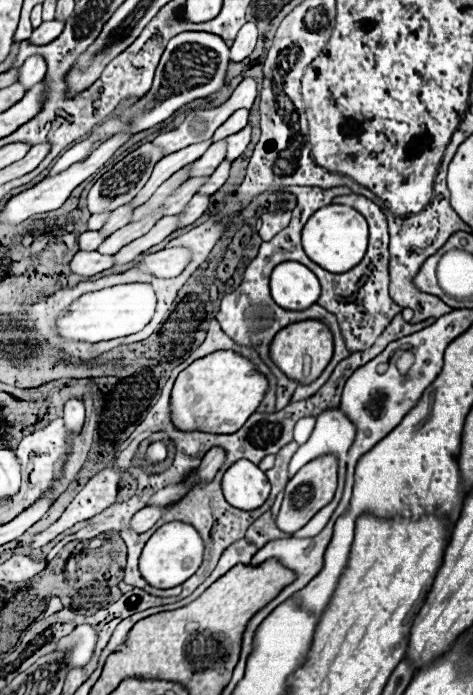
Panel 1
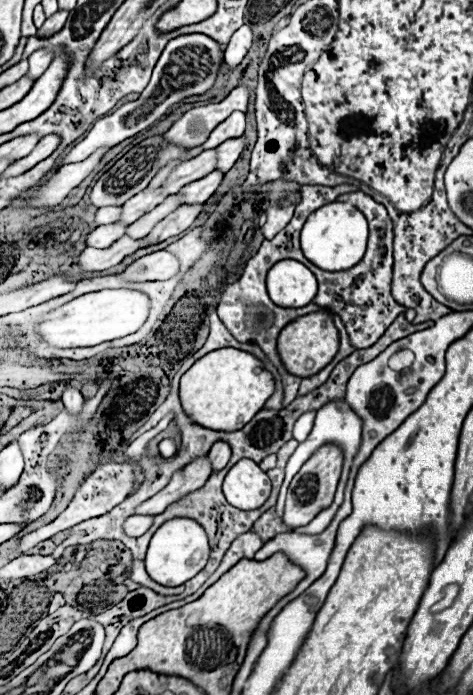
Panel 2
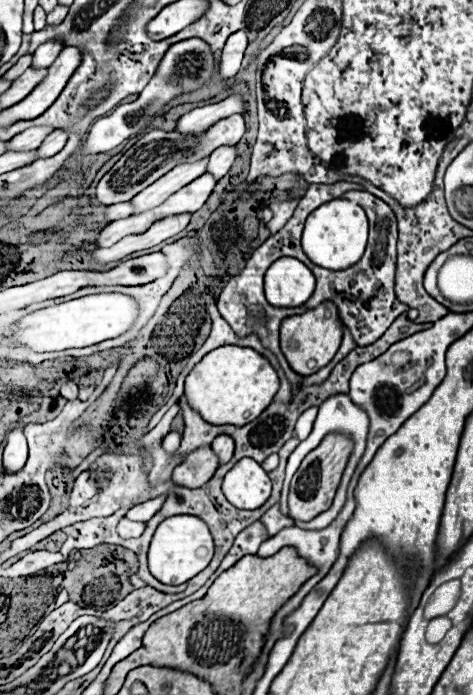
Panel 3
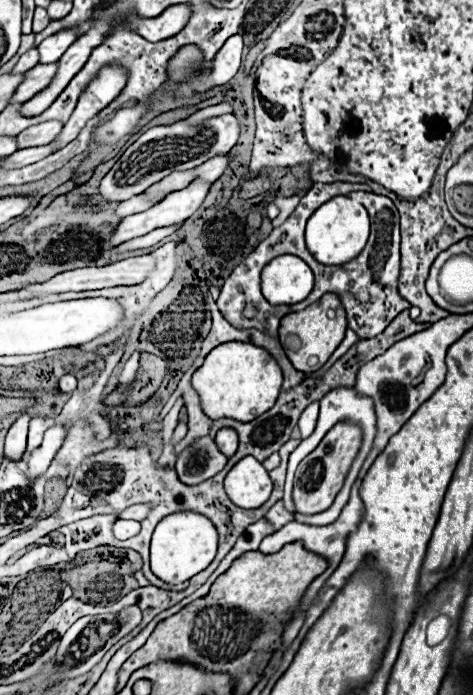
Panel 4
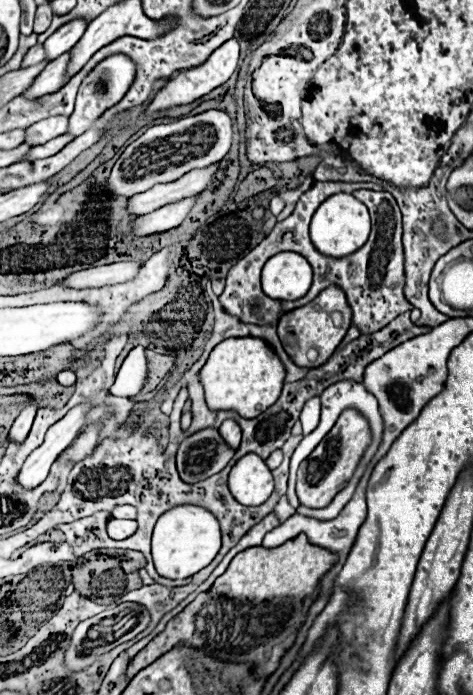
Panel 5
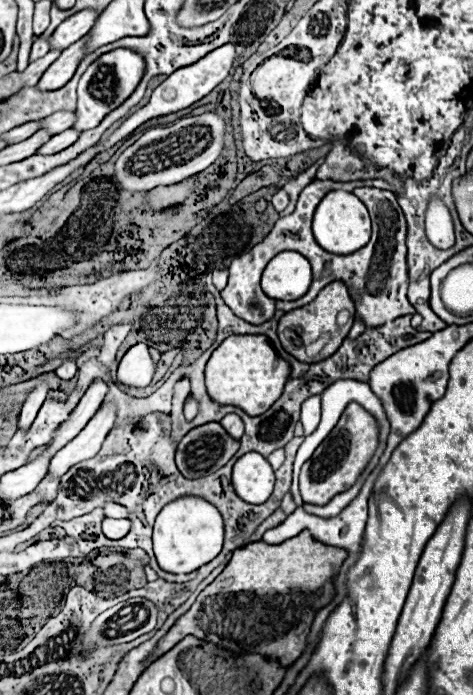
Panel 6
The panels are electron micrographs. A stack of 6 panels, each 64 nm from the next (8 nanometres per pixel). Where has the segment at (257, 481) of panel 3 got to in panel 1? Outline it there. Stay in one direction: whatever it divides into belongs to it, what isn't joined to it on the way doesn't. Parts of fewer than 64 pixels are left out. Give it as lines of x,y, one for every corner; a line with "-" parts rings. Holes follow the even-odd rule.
238,460
226,470
222,478
222,490
228,504
234,508
254,510
266,502
270,494
270,482
256,464
250,460

